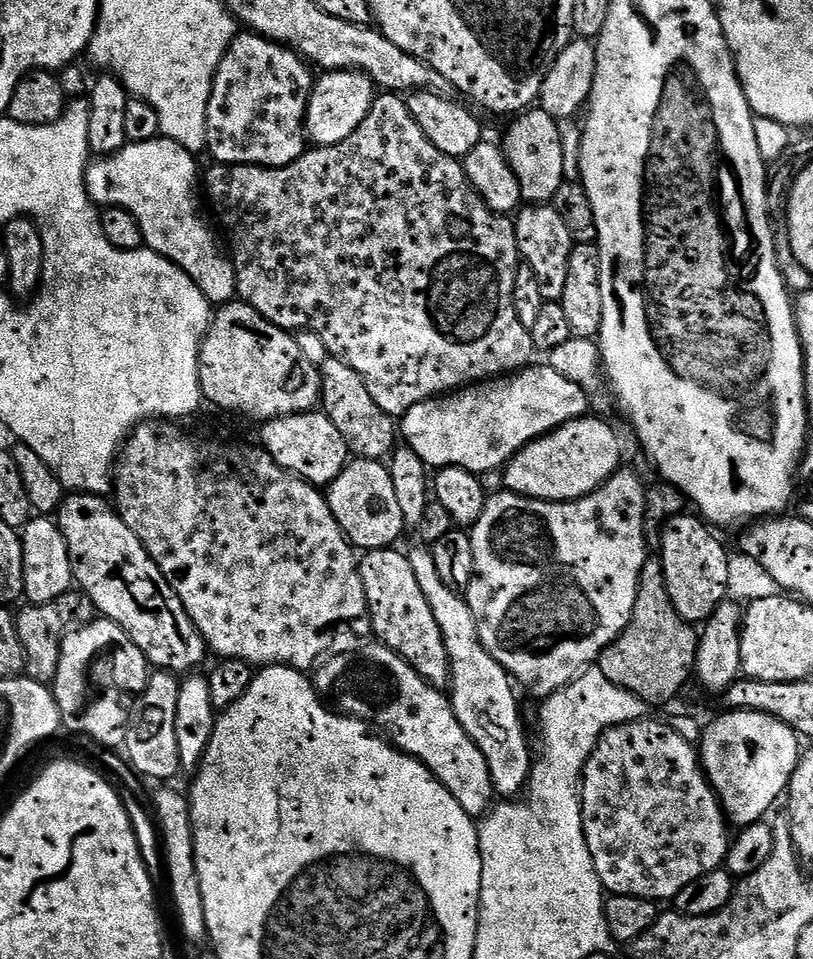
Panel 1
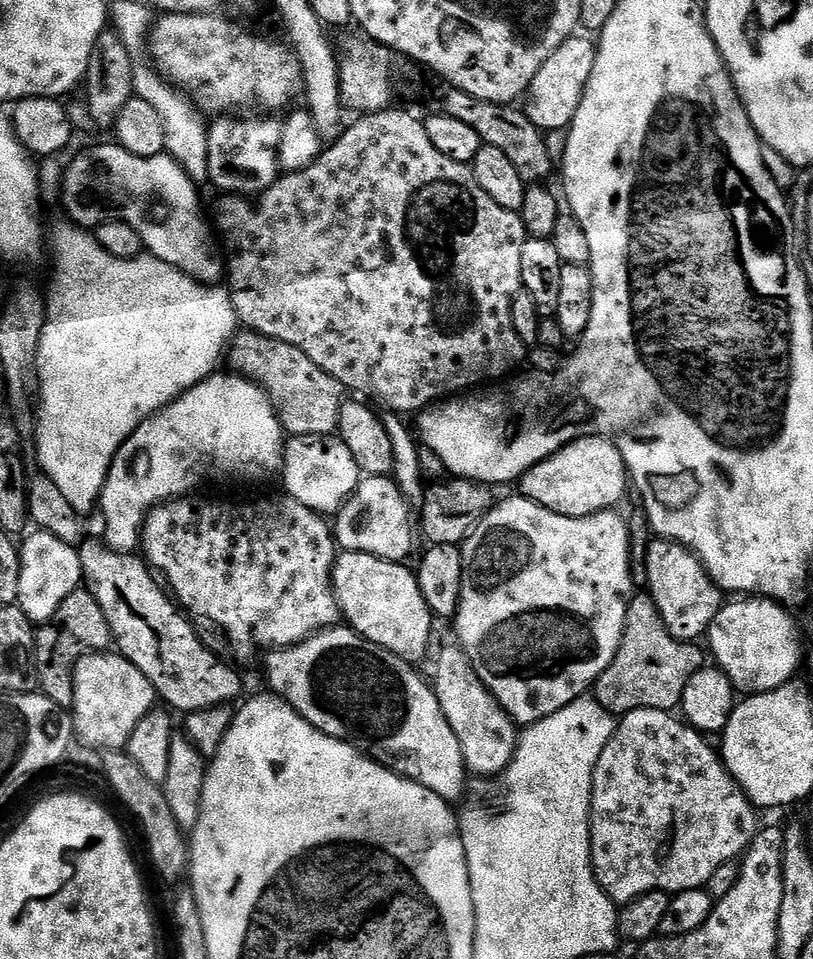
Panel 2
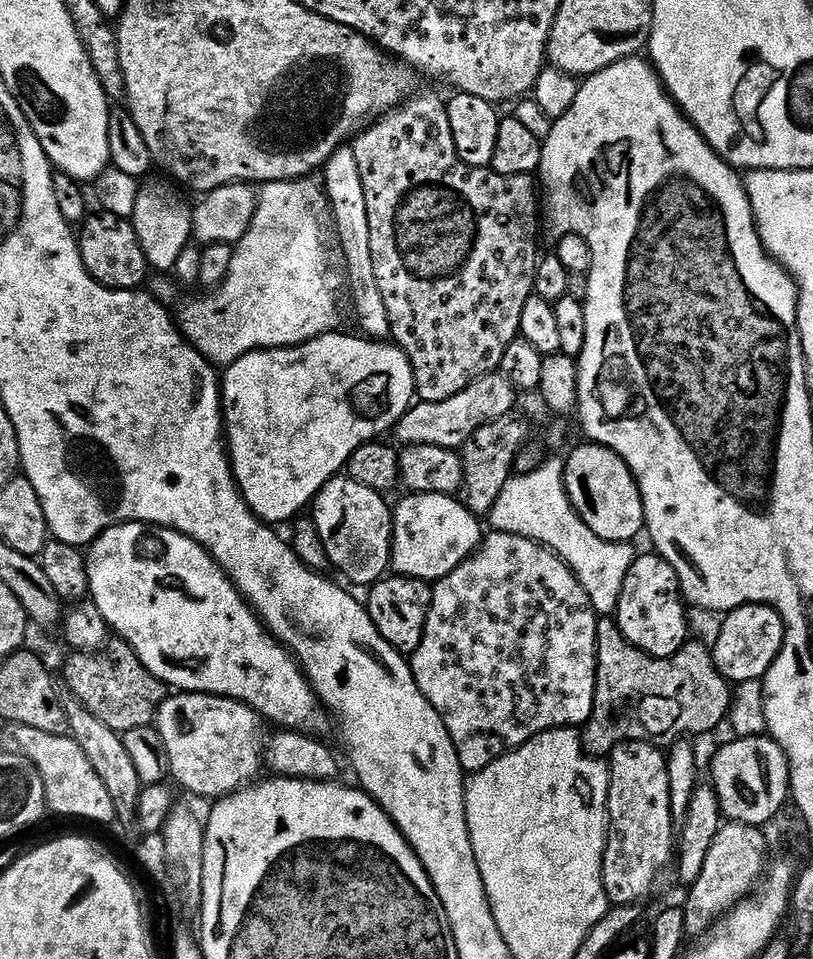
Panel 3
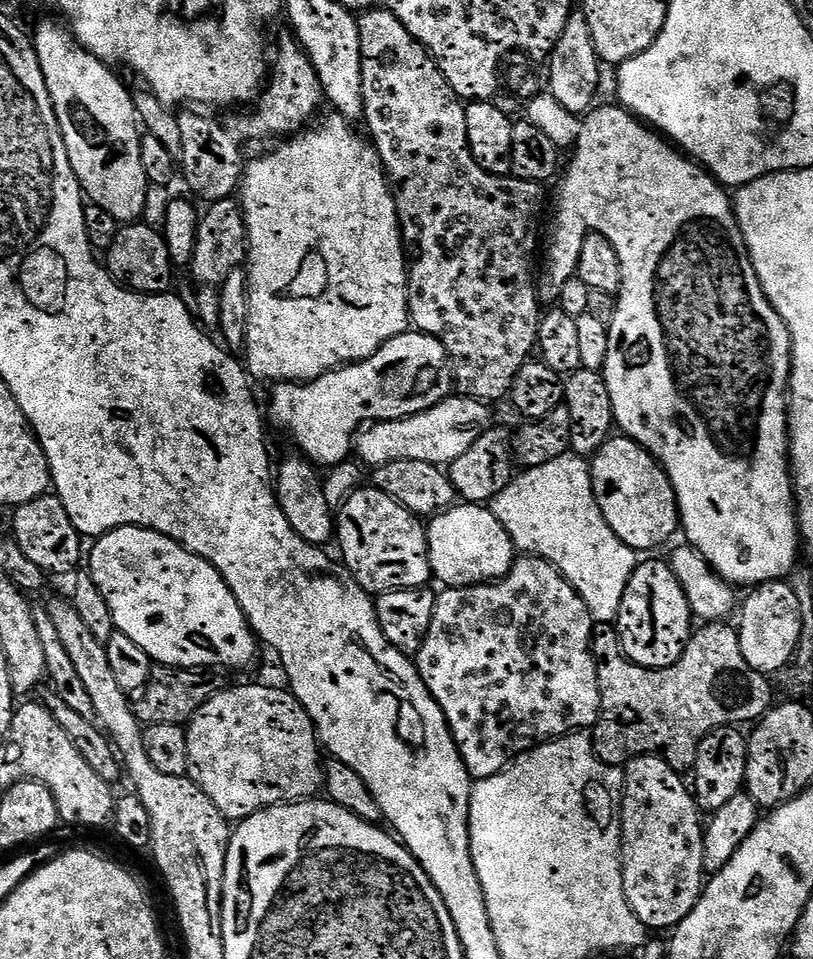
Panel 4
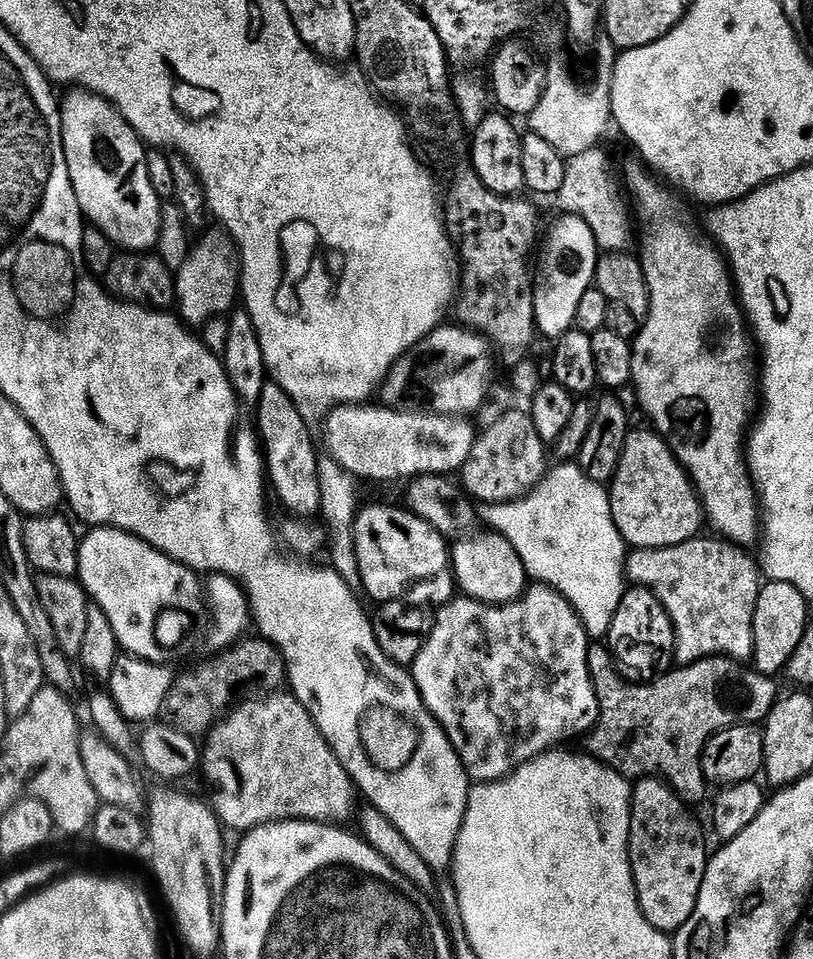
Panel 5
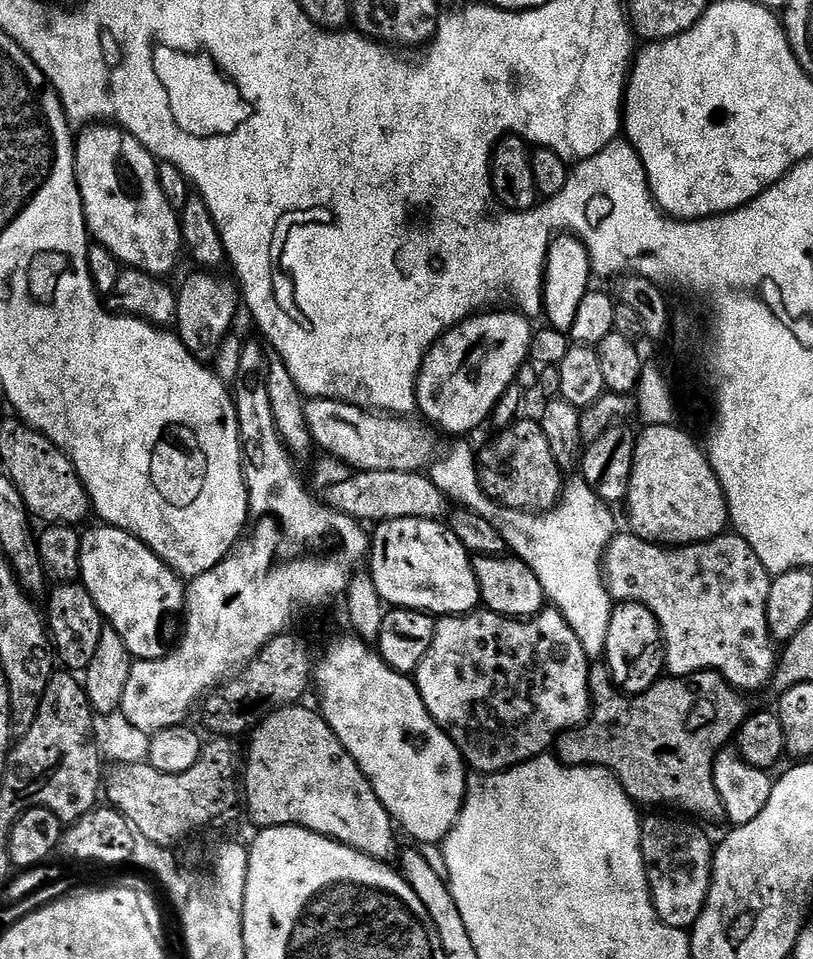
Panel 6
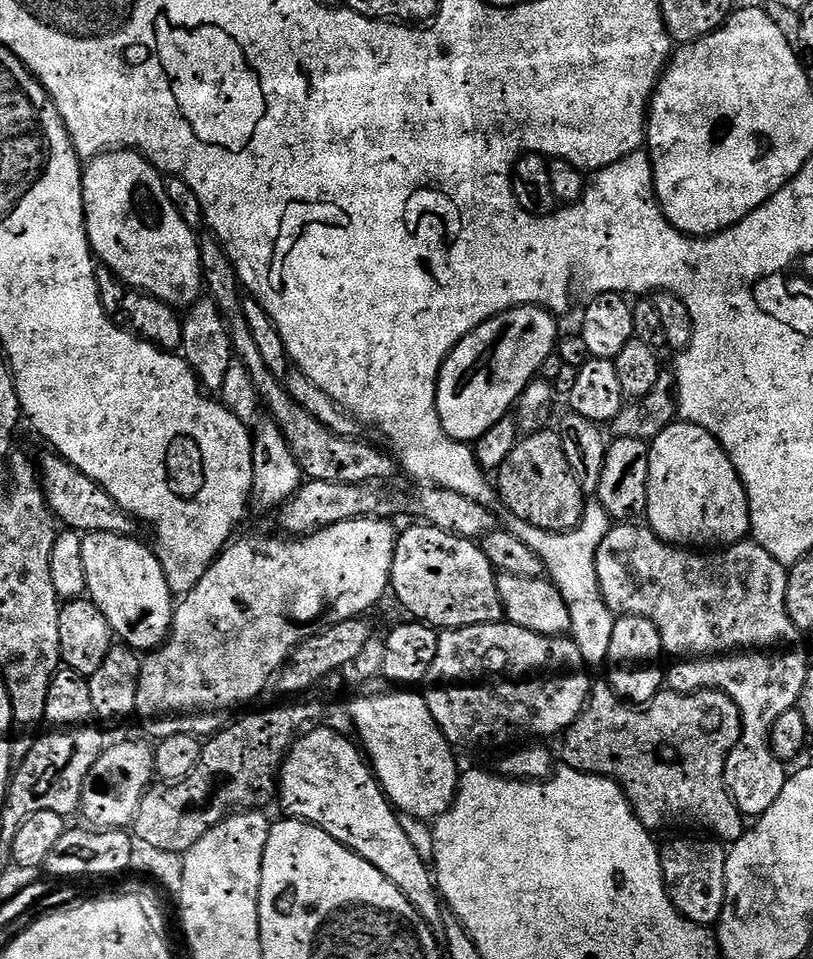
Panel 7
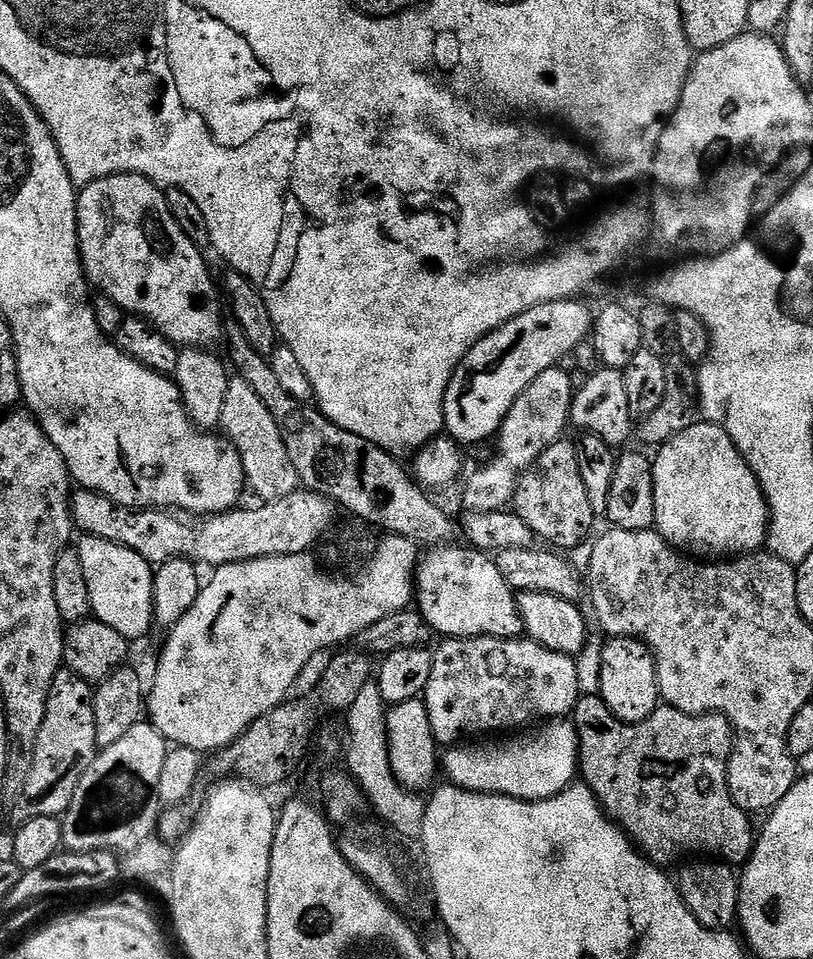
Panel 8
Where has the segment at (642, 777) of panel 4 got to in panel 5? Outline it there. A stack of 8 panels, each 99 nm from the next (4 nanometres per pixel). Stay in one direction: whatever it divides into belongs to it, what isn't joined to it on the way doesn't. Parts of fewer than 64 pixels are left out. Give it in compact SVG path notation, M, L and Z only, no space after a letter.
M640 778L632 790L632 872L636 876L636 889L640 894L640 904L644 907L649 922L660 932L675 934L694 914L704 875L708 869L710 847L704 841L704 832L696 821L696 816L684 804L685 801L674 791L672 785L660 778Z

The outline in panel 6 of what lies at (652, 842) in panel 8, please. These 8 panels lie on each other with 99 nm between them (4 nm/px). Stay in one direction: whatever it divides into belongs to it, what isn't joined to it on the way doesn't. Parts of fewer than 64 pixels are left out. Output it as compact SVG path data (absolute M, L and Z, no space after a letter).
M688 672L668 679L672 680L661 678L633 696L617 690L608 682L593 683L590 695L598 712L600 708L600 720L604 724L589 722L562 733L554 745L555 755L563 764L571 764L573 768L608 768L620 779L621 786L637 805L665 804L668 808L677 808L704 820L721 819L724 807L714 786L712 767L716 757L729 747L730 741L748 719L750 709L744 701L747 699L718 672Z

